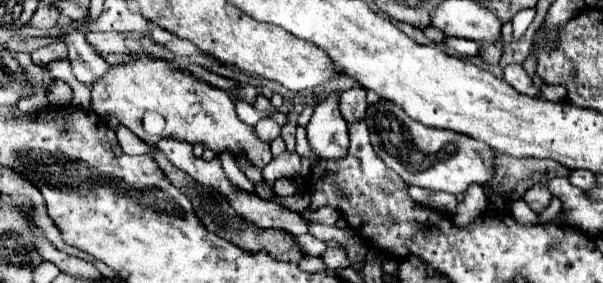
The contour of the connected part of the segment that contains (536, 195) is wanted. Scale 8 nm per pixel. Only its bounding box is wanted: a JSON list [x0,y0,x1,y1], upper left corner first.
[523,184,551,212]

